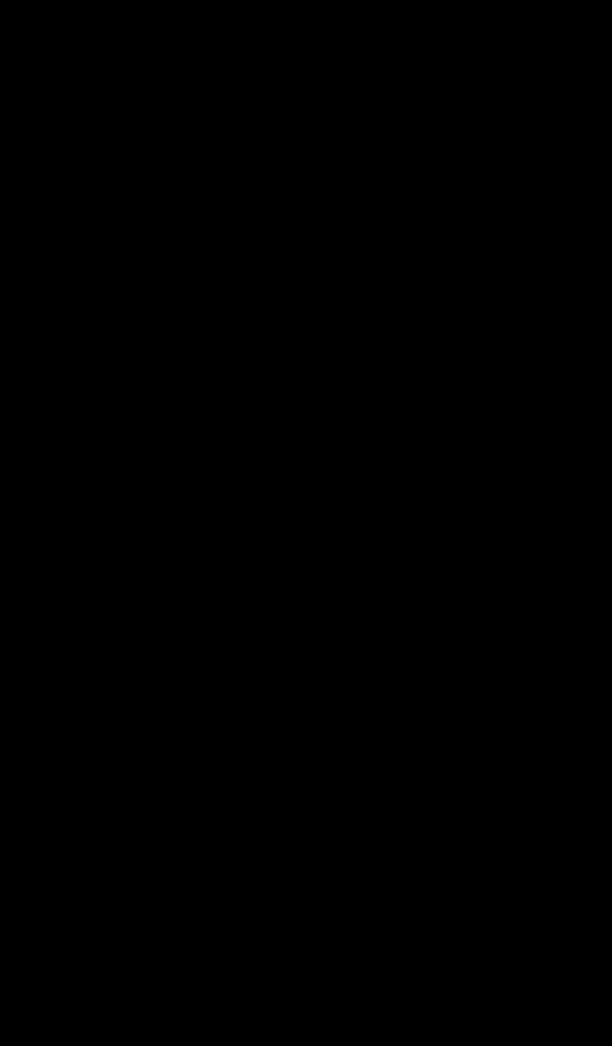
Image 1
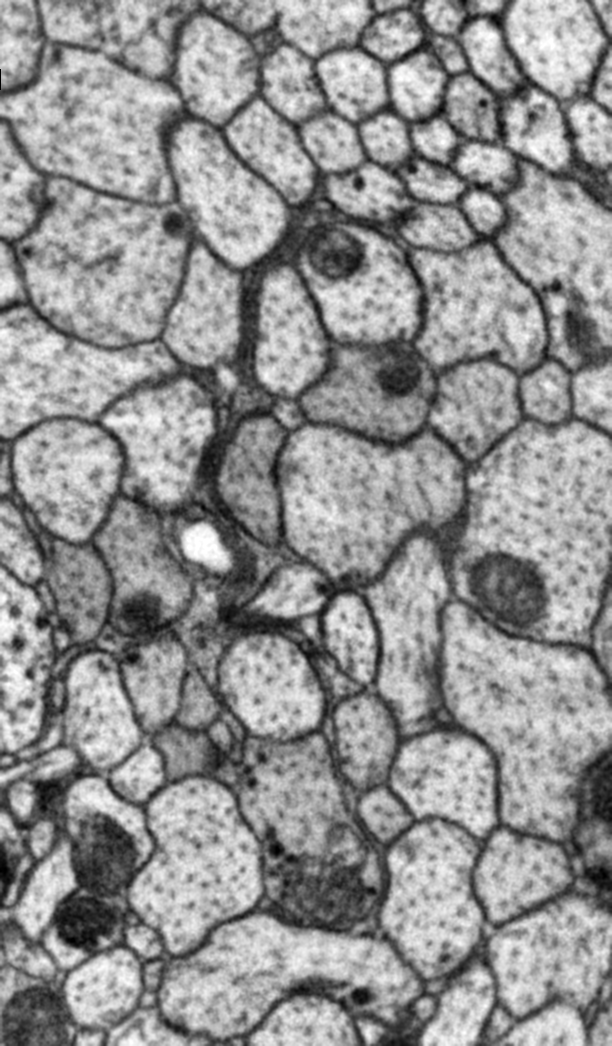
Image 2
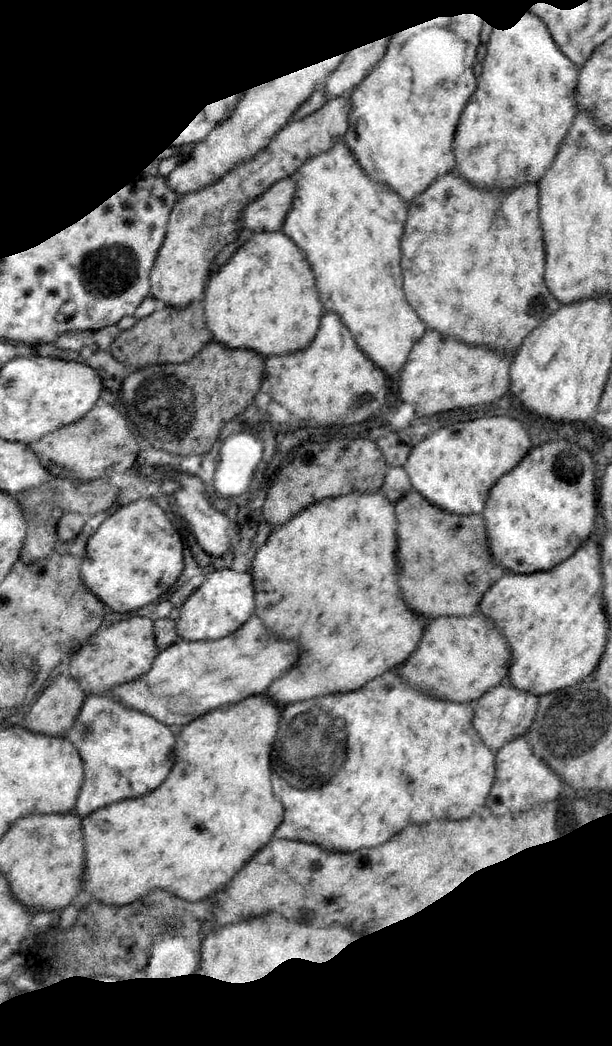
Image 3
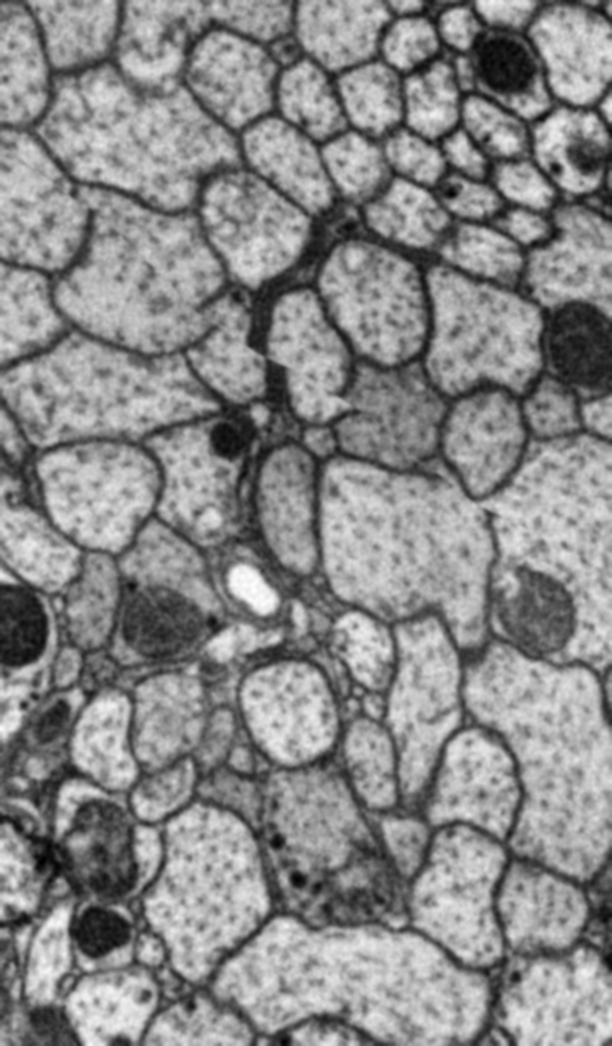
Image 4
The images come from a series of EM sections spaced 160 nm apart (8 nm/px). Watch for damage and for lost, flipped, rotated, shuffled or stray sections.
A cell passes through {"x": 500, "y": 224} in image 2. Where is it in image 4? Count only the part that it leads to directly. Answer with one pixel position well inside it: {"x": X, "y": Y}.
{"x": 530, "y": 229}

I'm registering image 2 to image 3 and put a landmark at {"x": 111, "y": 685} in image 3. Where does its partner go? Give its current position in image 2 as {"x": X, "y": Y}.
{"x": 388, "y": 763}

